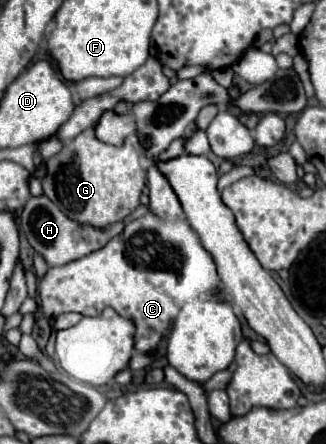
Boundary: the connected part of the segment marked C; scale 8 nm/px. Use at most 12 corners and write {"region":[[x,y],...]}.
{"region":[[186,217],[126,223],[38,283],[46,319],[134,323],[154,355],[182,303],[224,299]]}

